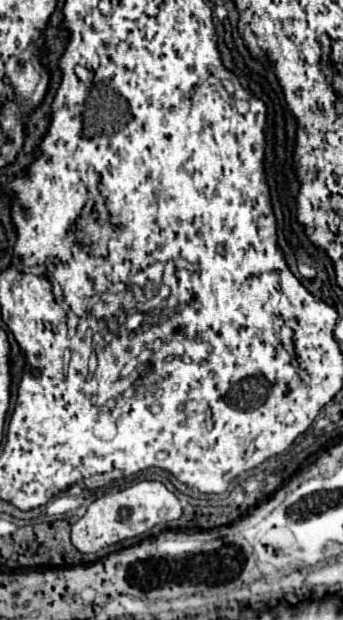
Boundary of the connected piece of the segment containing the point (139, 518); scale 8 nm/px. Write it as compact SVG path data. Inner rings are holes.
M141 481L131 485L129 489L107 493L93 501L87 513L73 525L71 529L71 543L81 553L95 553L103 547L115 545L123 539L137 537L155 525L168 524L181 517L181 503L179 499L159 481Z

